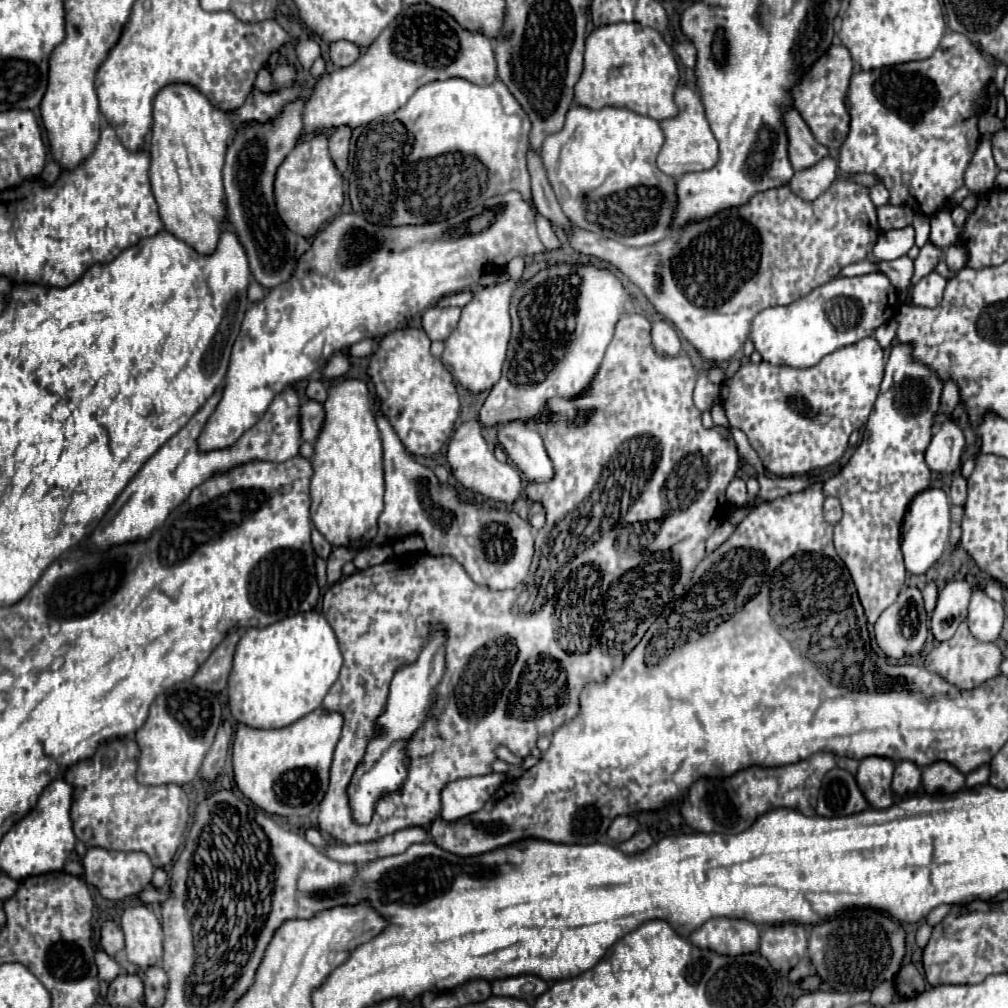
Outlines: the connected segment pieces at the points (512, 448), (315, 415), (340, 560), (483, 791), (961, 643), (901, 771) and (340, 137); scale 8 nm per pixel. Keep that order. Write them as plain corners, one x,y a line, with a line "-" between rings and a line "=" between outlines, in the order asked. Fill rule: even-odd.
509,421
501,425
497,441
527,481
549,481
553,477
553,465
547,457
541,435
531,423
=
307,399
301,405
301,433
303,439
317,439
317,435
323,429
323,421
325,421
325,409
321,403
=
333,547
333,553
327,561
327,581
329,581
329,585
333,585
335,581
341,579
341,567
347,561
351,561
353,555
355,555
355,551
349,551
345,547
=
487,773
447,783
441,791
441,817
445,821
455,821
483,809
485,801
501,787
503,781
505,775
=
961,623
957,633
949,641
943,641
943,643
939,643
931,649
931,653
925,659
925,669
933,671
933,673
939,673
943,679
951,681
953,685
957,685
961,689
973,689
973,687
979,687
985,681
997,677
1001,673
999,671
1001,661
1003,661
1003,651
999,649
997,643
977,641
971,635
969,625
=
901,761
895,767
895,775
893,775
893,791
901,797
911,795
919,789
921,785
921,769
911,763
911,761
=
343,125
333,131
329,137
329,153
333,157
333,163
337,169
343,173
347,169
347,159
349,159
349,139
351,139
351,127

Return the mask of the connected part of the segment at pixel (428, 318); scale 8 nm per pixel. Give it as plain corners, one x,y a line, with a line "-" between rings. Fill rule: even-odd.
431,307
423,313
423,329
431,341
447,339
451,331
457,327
459,315
461,315
459,307
445,307
445,309

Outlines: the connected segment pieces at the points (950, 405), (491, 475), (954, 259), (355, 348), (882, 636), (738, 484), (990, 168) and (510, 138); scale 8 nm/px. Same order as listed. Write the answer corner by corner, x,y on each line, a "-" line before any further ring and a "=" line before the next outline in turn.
949,379
943,387
943,413
951,413
959,401
959,385
=
467,421
457,427
447,449
447,461
453,469
453,475
465,489
477,491
489,499
497,499
505,503
513,503
517,497
523,495
519,473
495,459
493,451
487,447
487,441
483,439
483,429
479,421
=
959,243
951,245
951,247
945,251
945,263
949,265
951,271
955,271
955,273
961,271
961,269
965,267
965,263
967,263
967,251
965,251
965,247
959,245
=
363,339
363,341
359,341
359,343
355,343
355,345
351,345
349,347
349,355
351,357
366,357
373,353
373,339
=
903,587
897,601
887,607
875,623
875,639
887,657
903,657
915,655
923,649
925,639
929,635
929,615
923,605
923,595
919,587
=
741,477
733,479
727,487
727,501
731,505
745,505
747,503
747,489
745,489
745,481
=
985,139
985,141
979,143
973,159
967,165
965,187
971,193
983,195
983,193
987,193
993,187
995,175
997,175
997,167
995,167
993,155
991,155
991,141
=
461,77
427,83
415,91
405,107
365,125
361,131
353,173
349,177
353,213
361,213
371,225
397,227
451,219
457,213
475,207
481,195
489,199
507,193
509,189
519,189
531,199
531,175
527,171
529,131
531,121
527,113
499,79
483,87

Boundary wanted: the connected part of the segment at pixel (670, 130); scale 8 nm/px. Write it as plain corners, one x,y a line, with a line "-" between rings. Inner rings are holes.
679,87
675,91
675,101
679,105
679,115
673,119
661,121
661,129
665,133
665,143
663,143
661,155
657,157
659,169
663,169
663,173
667,173
667,175
681,177
685,173
705,171
705,169
715,167
715,163
719,161
719,143
711,133
699,93
689,87

